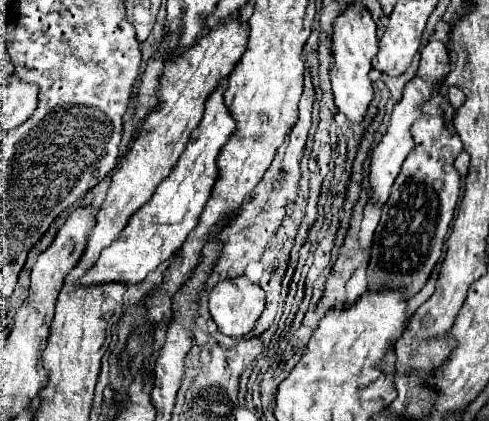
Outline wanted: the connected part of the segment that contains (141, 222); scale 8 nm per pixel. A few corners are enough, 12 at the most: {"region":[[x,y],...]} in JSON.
{"region":[[224,86],[78,284],[140,284],[194,228],[236,130]]}

